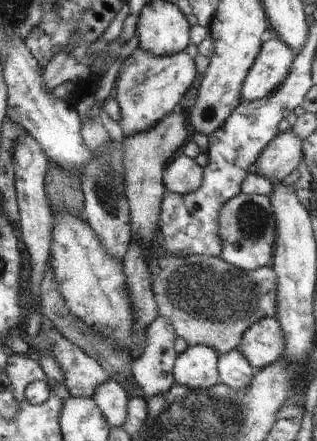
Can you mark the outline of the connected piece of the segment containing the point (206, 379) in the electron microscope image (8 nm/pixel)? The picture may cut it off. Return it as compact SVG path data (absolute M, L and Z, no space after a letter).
M204 345L187 347L175 356L173 377L176 384L198 390L210 388L219 383L217 354Z

